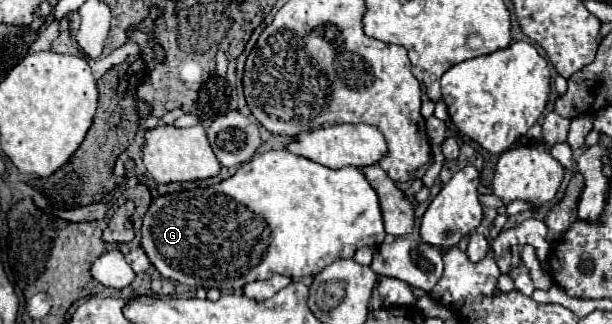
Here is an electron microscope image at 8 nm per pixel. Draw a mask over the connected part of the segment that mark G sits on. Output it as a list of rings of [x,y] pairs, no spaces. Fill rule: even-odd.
[[[290,150],[254,154],[232,178],[220,184],[158,196],[152,200],[142,224],[142,248],[164,278],[192,288],[218,288],[226,292],[240,290],[254,280],[268,280],[274,274],[288,278],[316,276],[332,262],[352,258],[362,246],[380,246],[384,236],[378,194],[360,168],[332,170]]]

